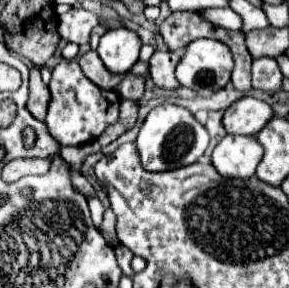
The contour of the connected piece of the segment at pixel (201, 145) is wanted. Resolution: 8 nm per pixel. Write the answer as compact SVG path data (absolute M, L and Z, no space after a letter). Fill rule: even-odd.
M162 103L148 113L144 125L140 127L136 147L146 171L170 171L196 163L204 155L208 147L208 139L210 137L206 127L200 125L186 107Z

